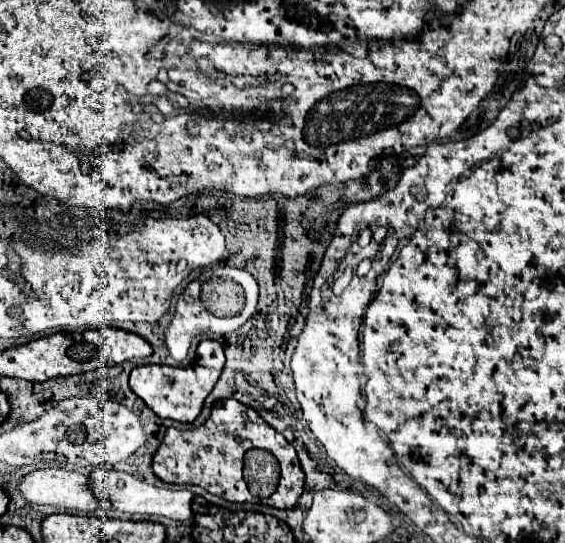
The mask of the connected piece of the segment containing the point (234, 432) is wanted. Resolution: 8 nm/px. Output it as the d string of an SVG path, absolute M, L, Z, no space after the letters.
M223 400L213 406L209 420L201 428L191 430L177 430L169 428L161 446L153 456L153 472L171 484L197 484L207 492L221 496L229 502L253 502L251 492L245 486L241 476L243 470L243 454L251 448L269 450L281 466L281 480L279 490L269 498L269 506L273 508L293 508L299 500L305 484L305 474L299 466L297 452L289 446L289 442L267 422L255 414L249 406L237 400Z

